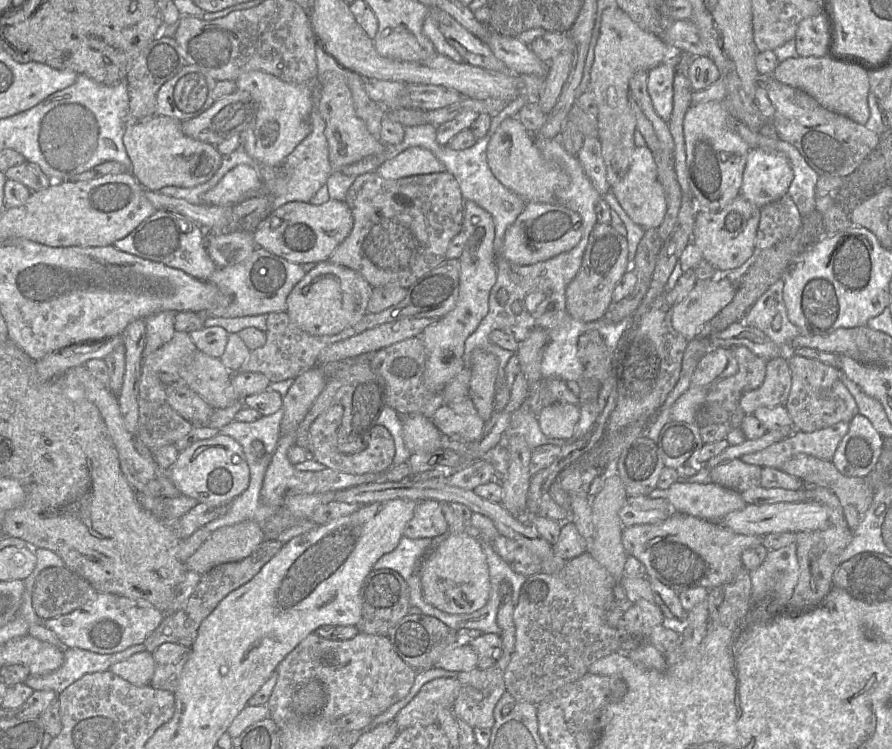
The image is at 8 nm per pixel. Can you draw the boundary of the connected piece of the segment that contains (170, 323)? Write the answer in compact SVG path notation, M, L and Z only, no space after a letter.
M161 311L145 318L146 342L143 357L148 357L174 337L176 333L174 328L176 313L173 311Z

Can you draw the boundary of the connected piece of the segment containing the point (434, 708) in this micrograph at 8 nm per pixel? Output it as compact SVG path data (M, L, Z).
M438 678L425 683L394 719L399 728L437 724L438 712L452 708L463 686L456 678Z

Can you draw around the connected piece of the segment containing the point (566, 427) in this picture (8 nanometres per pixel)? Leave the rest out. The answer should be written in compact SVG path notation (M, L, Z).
M556 402L543 407L538 413L541 431L549 438L570 439L579 420L578 405Z

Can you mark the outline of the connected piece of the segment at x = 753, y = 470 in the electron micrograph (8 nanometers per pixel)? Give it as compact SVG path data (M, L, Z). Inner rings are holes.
M734 459L710 469L711 482L742 493L753 487L760 487L762 467L749 465Z

